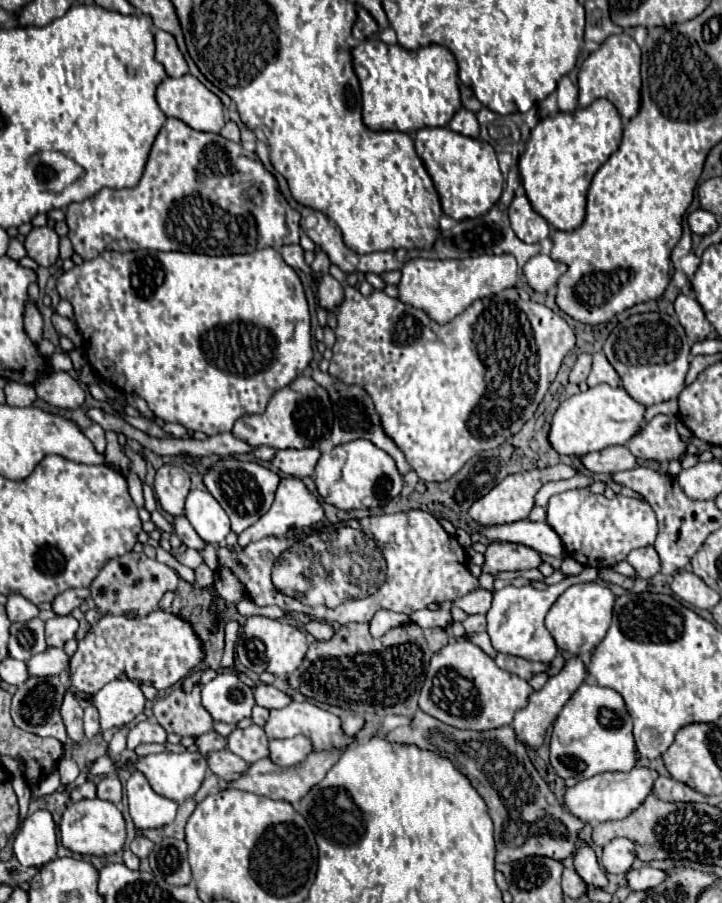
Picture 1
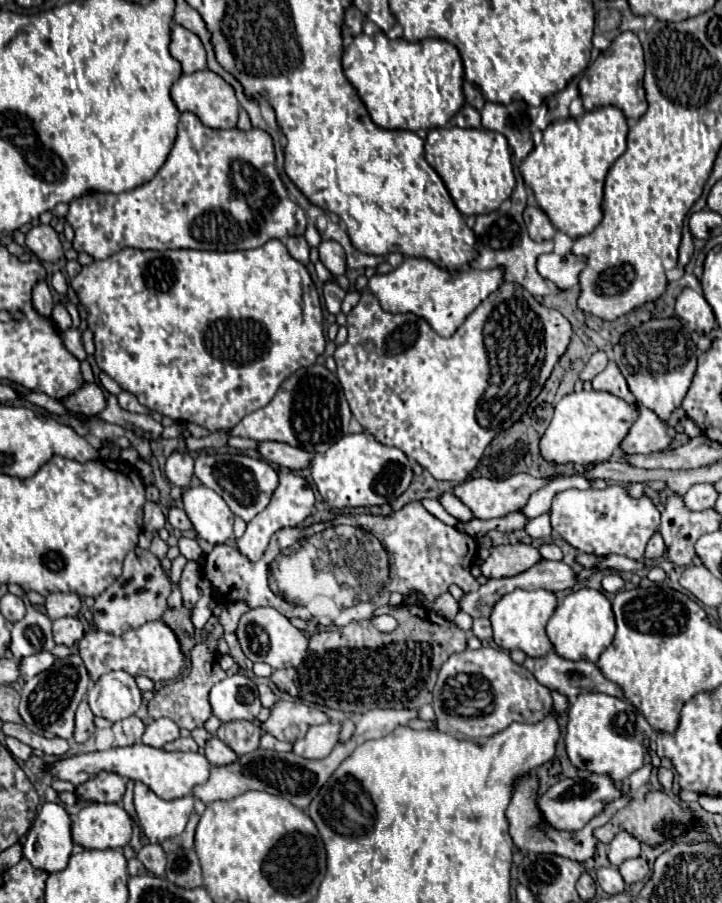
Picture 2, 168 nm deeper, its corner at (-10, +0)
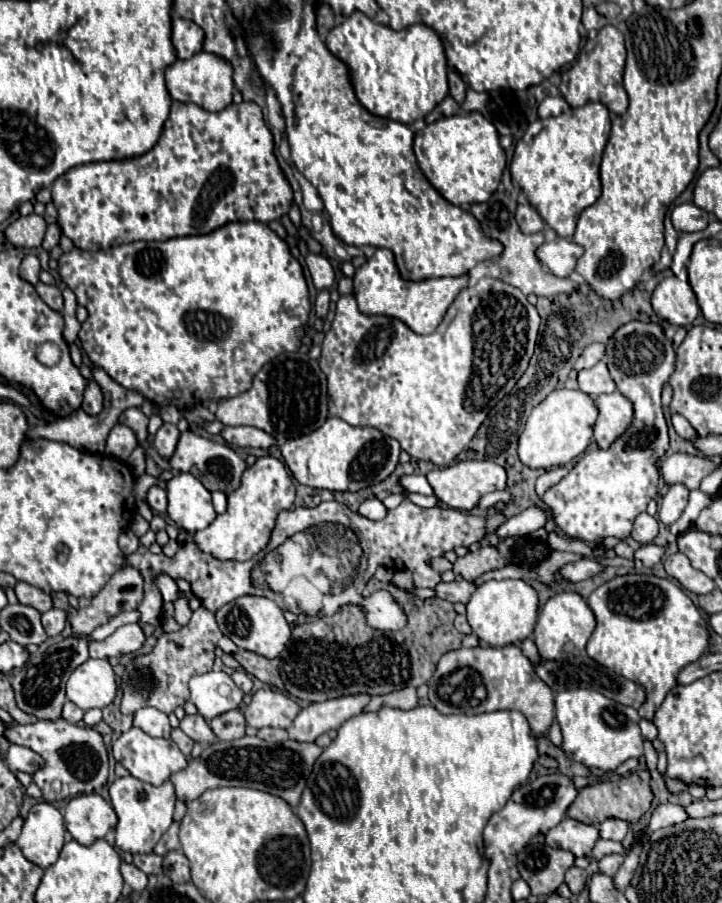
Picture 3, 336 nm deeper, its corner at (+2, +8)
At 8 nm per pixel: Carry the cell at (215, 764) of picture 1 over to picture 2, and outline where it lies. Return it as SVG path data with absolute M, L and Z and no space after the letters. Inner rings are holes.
M217 736L207 742L205 756L209 758L209 762L213 766L227 766L227 764L233 764L237 760L237 754L227 744L223 744Z

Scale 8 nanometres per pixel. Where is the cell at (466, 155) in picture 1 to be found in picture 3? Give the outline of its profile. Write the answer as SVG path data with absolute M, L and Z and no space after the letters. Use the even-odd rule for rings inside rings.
M463 112L435 120L433 124L425 126L425 130L415 134L413 150L427 180L445 200L455 206L487 202L497 190L507 164L495 126L479 112Z

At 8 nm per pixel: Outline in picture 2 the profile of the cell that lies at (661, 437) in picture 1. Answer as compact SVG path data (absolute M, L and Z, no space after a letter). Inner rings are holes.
M639 406L639 420L631 426L631 432L625 436L621 450L627 454L649 454L667 450L675 440L675 428L663 422L649 408Z

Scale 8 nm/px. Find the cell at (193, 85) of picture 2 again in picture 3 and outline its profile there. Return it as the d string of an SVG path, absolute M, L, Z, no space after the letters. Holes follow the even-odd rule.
M199 52L189 60L175 60L165 70L165 82L167 82L167 90L169 90L173 100L193 102L193 104L199 104L201 108L205 108L209 112L219 112L227 104L231 104L233 68L225 58L215 56L211 52Z

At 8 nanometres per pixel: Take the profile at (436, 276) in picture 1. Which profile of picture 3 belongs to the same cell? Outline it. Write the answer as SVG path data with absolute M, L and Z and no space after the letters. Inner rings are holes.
M377 248L375 254L361 268L357 268L353 276L353 296L365 316L397 318L407 324L415 334L431 334L439 326L439 320L443 320L447 308L465 284L467 276L431 278L421 282L403 280L395 266L393 252L387 248Z

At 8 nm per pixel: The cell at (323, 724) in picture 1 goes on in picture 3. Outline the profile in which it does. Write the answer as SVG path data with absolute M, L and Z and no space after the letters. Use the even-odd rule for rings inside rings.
M257 690L245 708L245 720L253 728L289 728L299 714L295 700L277 690Z

